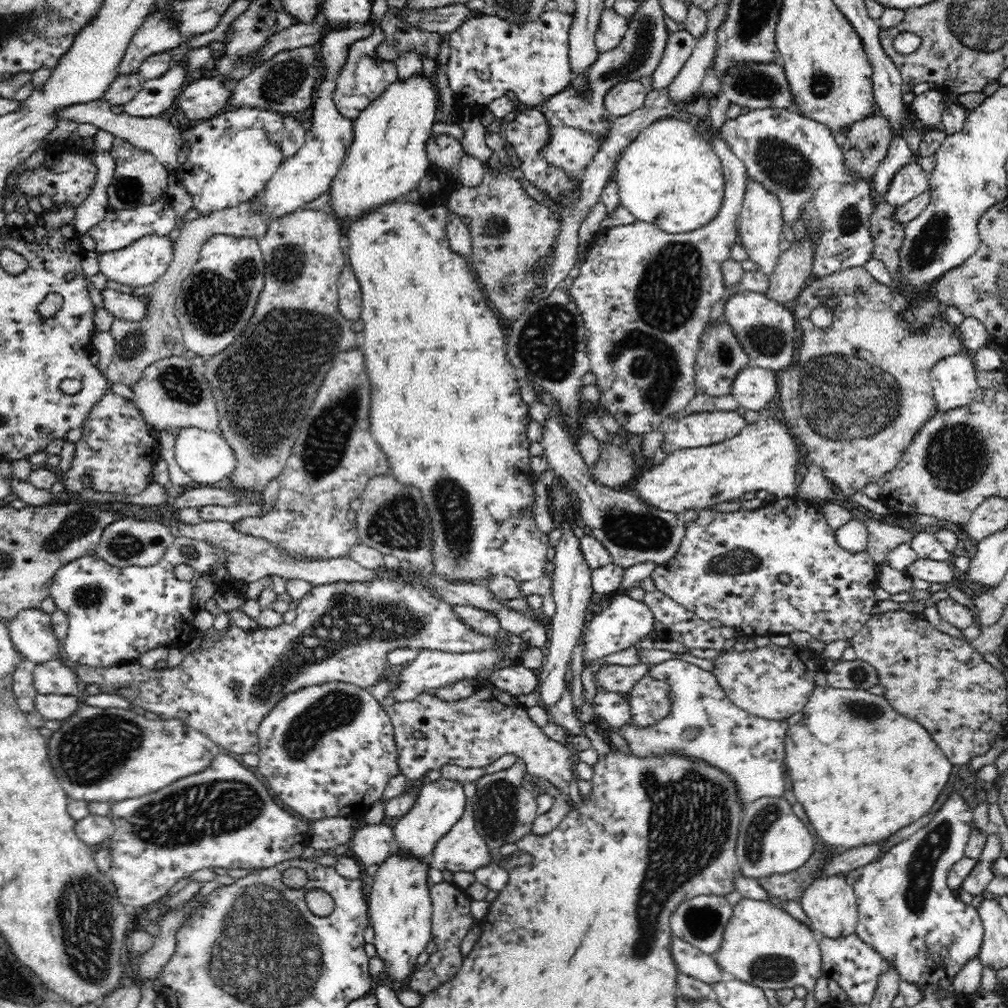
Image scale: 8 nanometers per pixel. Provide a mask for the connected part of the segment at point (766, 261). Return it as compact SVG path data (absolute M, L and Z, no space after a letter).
M749 178L740 216L738 216L738 244L745 249L748 259L758 265L758 271L766 277L769 277L776 269L778 260L781 258L779 243L783 239L782 227L782 207L780 207L778 197L768 192L754 179Z

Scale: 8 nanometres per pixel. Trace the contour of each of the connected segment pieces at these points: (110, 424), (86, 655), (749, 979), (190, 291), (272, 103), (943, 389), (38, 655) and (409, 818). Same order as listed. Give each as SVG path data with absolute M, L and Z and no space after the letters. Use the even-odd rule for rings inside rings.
M110 390L91 410L82 432L80 440L75 442L76 454L72 465L63 474L66 492L81 493L84 476L92 478L92 491L126 496L140 494L154 481L152 466L160 458L156 445L159 431L145 421L134 402Z
M178 536L173 538L162 558L152 566L126 566L118 568L112 566L97 556L84 556L68 564L62 565L54 575L50 585L50 596L58 610L68 617L68 632L64 640L64 652L67 663L80 663L92 668L110 668L126 663L139 662L140 658L155 648L178 648L185 646L196 636L196 615L201 611L193 604L194 588L197 580L205 575L216 575L220 566L228 567L229 554L225 550L212 546L209 542ZM193 546L198 552L198 559L186 559L180 548ZM179 564L186 564L193 569L194 576L190 580L178 579L174 575L174 568Z
M742 897L738 904L733 905L732 918L725 926L717 963L727 977L762 990L786 990L800 986L814 992L818 979L826 976L819 938L810 926L792 917L782 907L770 901Z
M216 234L201 247L199 260L188 278L182 283L175 307L175 315L183 332L187 350L192 350L205 359L216 356L226 350L246 330L246 326L256 310L258 294L264 288L264 262L259 239L256 237Z
M317 45L282 50L231 86L228 109L248 107L282 115L304 112L313 105L317 88L325 74L326 67Z
M960 350L942 358L930 374L938 410L952 410L970 404L979 393L974 362Z
M40 608L22 609L13 619L6 621L12 646L20 656L34 664L39 665L56 658L58 654L58 638L52 630L50 615L42 613Z
M444 779L432 783L426 781L420 788L412 808L394 824L394 830L399 832L395 838L394 854L428 862L438 842L461 818L467 800L460 782Z

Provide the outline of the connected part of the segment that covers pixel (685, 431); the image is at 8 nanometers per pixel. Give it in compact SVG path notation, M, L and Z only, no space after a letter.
M704 411L690 415L679 415L678 422L665 422L662 448L670 454L682 448L698 448L718 444L740 434L747 425L735 411Z

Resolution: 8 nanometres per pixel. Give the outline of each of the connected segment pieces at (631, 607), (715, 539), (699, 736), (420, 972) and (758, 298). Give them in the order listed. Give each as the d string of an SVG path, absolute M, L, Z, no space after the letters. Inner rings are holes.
M628 594L616 595L610 600L607 608L594 615L588 622L588 626L584 628L586 645L583 662L598 660L608 654L614 654L614 652L620 652L624 648L634 646L642 636L653 632L653 622L652 611L642 601L636 601Z
M793 495L781 499L768 500L766 504L757 510L743 510L737 512L717 512L710 507L700 510L695 520L685 522L685 537L680 543L678 552L663 566L656 566L650 575L654 583L655 590L673 598L676 602L685 606L688 610L696 613L704 620L720 620L723 626L734 628L747 637L771 636L777 634L790 634L791 632L807 632L817 641L830 644L836 640L847 640L850 642L853 636L864 626L867 620L873 615L872 609L879 601L874 597L875 589L879 587L877 583L878 569L877 563L867 550L862 552L850 552L844 550L837 541L835 530L828 524L827 518L822 515L820 509L813 503ZM782 574L788 575L788 581L780 580Z
M672 658L658 662L650 668L649 674L666 681L671 688L672 714L656 726L633 728L627 694L597 691L592 702L594 715L610 724L612 732L626 739L632 754L643 756L670 751L705 760L736 781L739 798L746 806L757 798L784 795L782 760L788 729L786 721L759 718L737 708L710 671L684 660Z
M444 880L441 883L430 883L429 893L433 906L431 933L433 940L436 941L437 948L430 954L428 962L417 967L407 982L409 990L424 996L430 994L435 987L442 985L443 982L449 981L460 970L463 965L460 945L475 922L470 911L472 899L466 893L466 889Z
M741 290L726 300L724 321L730 325L730 331L742 345L750 364L770 371L784 370L793 364L794 338L799 336L794 313L784 306L768 299L764 293Z

